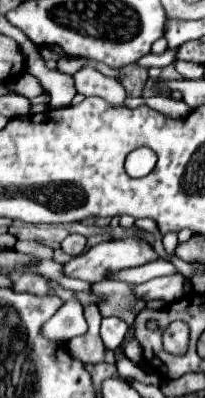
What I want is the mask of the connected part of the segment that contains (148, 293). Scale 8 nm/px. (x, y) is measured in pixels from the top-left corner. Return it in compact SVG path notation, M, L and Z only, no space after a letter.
M173 273L173 275L151 279L141 285L133 285L131 289L137 297L143 297L143 301L161 299L161 301L173 303L183 297L183 283L185 283L185 277L181 273Z

